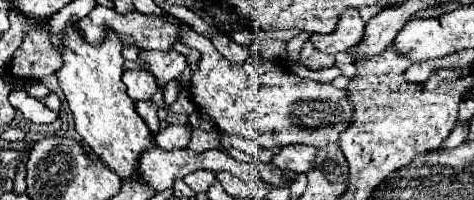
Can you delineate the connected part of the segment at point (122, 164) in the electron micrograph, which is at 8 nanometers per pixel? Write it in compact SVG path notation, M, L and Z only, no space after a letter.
M74 22L68 24L68 28L62 32L62 44L64 48L58 52L62 54L64 62L56 70L56 78L74 114L78 134L92 150L96 150L96 154L112 172L116 172L122 180L134 180L138 156L150 146L156 146L156 142L144 120L140 120L134 108L134 100L126 94L122 82L122 42L118 34L108 30L102 44L88 44L78 28L78 22Z

